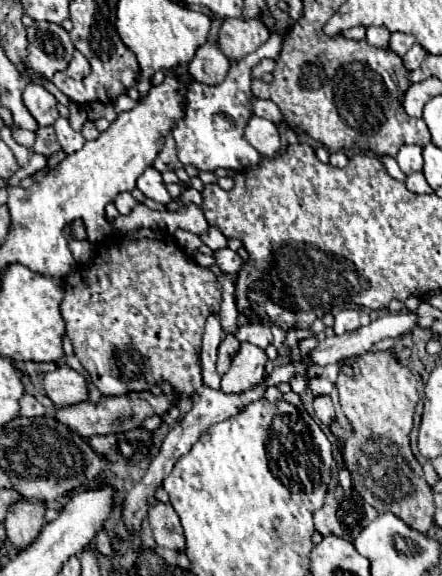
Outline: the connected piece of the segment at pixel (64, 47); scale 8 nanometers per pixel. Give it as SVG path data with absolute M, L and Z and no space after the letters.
M35 22L27 28L27 40L31 68L45 78L53 78L55 72L65 70L75 52L67 30L59 24Z

